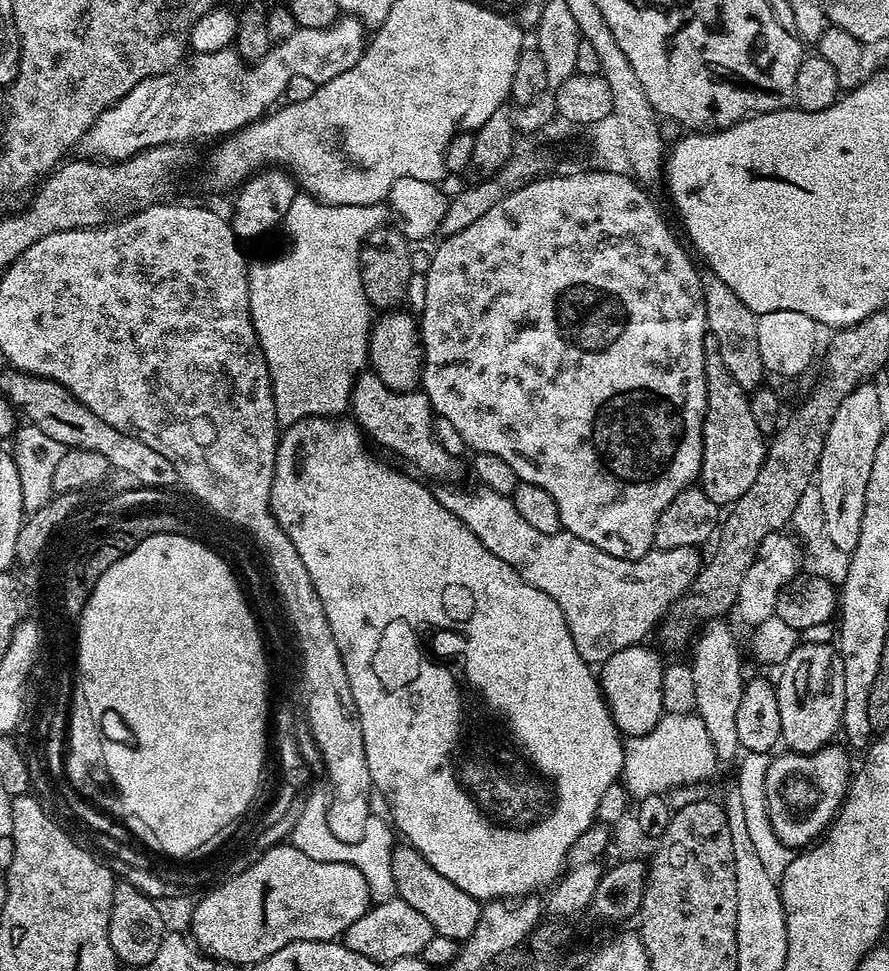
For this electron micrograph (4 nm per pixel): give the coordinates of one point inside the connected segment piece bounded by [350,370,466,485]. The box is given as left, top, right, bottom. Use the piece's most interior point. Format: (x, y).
(402, 421)

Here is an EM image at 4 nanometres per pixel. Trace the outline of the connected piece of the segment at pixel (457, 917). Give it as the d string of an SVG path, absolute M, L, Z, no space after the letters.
M407 842L397 843L393 847L390 883L396 888L396 896L404 900L406 906L414 906L418 914L425 916L435 935L463 942L470 938L470 934L474 934L474 926L478 926L480 917L481 901L466 894L466 890L458 890L450 878L438 874L438 870L434 870L430 862L426 862L426 858L422 858L422 854L418 854L418 850Z

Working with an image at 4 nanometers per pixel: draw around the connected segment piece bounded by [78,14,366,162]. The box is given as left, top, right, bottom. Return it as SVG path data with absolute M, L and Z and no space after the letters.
M344 14L326 28L297 27L289 40L277 43L261 60L255 62L244 61L239 52L232 48L193 53L174 70L138 82L118 103L107 108L90 126L90 130L86 130L78 145L79 151L84 151L81 153L88 158L115 162L154 146L188 144L196 142L192 140L202 139L203 136L223 138L232 132L232 124L245 128L265 115L283 97L286 82L290 82L290 78L310 78L310 82L316 85L330 82L330 78L338 78L342 70L350 70L350 66L354 66L354 62L358 62L358 58L364 53L365 47L364 24L357 16Z

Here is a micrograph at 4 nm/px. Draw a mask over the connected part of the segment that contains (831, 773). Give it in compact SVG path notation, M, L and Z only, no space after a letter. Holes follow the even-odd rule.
M829 746L820 749L824 760L812 760L808 756L808 762L802 762L801 753L788 750L785 751L785 756L775 757L771 761L772 780L766 780L766 794L770 794L770 806L772 806L770 811L768 811L768 816L774 816L774 818L768 818L766 824L769 829L772 829L771 835L775 839L780 840L783 844L787 844L793 850L800 850L805 846L811 845L831 825L836 813L840 810L840 805L844 803L850 783L850 768L848 772L847 756L849 753L843 747L840 747L841 749L836 747ZM810 774L814 774L816 782L822 788L822 798L818 802L818 810L812 812L812 816L808 816L802 822L792 822L790 818L784 816L784 812L786 812L786 808L784 808L784 804L786 804L784 802L784 794L786 794L786 790L790 790L790 786L804 788L806 782L808 782L806 778ZM772 784L776 784L776 788L780 788L780 792L772 792Z

